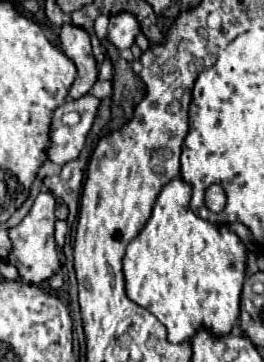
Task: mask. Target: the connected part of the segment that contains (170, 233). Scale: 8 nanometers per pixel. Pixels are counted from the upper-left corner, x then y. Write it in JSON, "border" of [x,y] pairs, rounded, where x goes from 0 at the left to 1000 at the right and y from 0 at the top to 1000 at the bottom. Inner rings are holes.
{"border":[[[686,489],[648,494],[610,522],[557,622],[481,677],[466,715],[489,826],[564,854],[633,903],[648,948],[716,942],[761,903],[860,925],[905,876],[936,743],[920,666],[860,622],[814,622],[723,588],[716,533],[716,506]]]}

